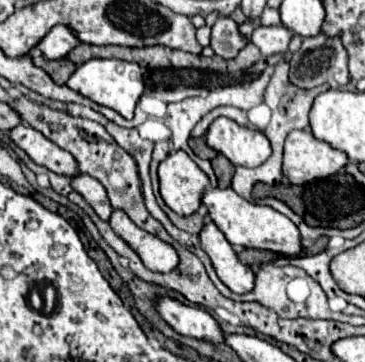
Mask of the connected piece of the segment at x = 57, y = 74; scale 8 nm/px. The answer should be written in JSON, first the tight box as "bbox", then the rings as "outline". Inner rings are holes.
{"bbox":[30,48,78,84],"outline":[[[32,48],[30,56],[32,56],[32,60],[34,60],[36,66],[44,68],[52,76],[52,80],[56,84],[66,84],[68,78],[72,76],[72,72],[78,68],[74,62],[70,62],[66,58],[62,58],[62,60],[48,60],[48,58],[42,56],[42,52],[38,48]]]}

